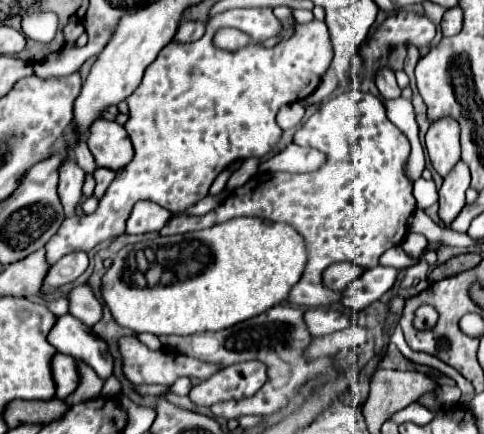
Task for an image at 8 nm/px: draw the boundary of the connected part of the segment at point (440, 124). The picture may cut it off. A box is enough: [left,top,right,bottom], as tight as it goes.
[426,117,460,177]

